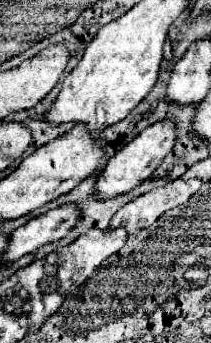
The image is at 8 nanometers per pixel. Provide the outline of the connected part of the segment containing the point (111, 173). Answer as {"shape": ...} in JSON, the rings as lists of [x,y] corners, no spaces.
{"shape":[[[172,119],[158,121],[150,127],[146,127],[134,141],[130,141],[126,147],[122,147],[102,169],[102,173],[98,175],[98,183],[96,183],[98,195],[102,199],[108,199],[108,197],[114,197],[114,195],[120,195],[120,193],[126,193],[126,191],[138,187],[144,179],[148,179],[156,171],[156,167],[172,151],[174,143],[176,143],[176,123]]]}

